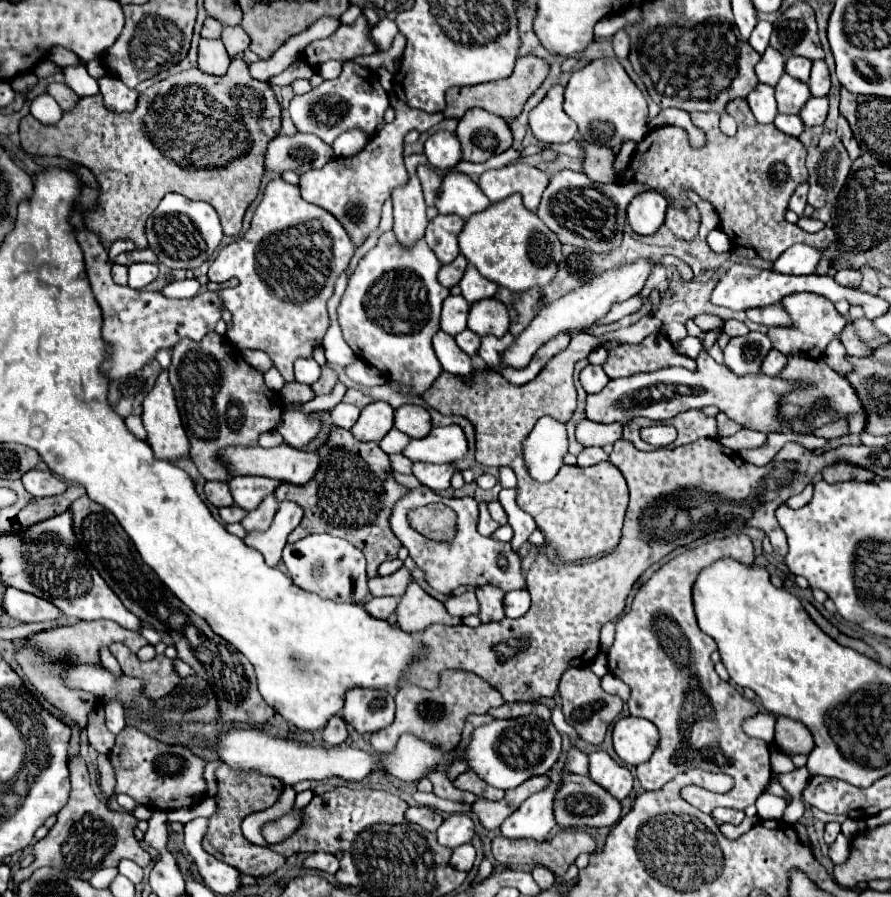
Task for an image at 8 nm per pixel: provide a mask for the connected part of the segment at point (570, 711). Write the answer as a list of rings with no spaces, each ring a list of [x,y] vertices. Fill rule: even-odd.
[[[588,666],[568,668],[560,678],[558,692],[562,696],[562,714],[566,722],[574,726],[580,738],[586,740],[588,744],[600,744],[604,740],[608,726],[618,718],[618,714],[622,712],[622,704],[624,704],[620,696],[608,694],[602,690],[600,680],[592,674],[592,670],[588,670]]]

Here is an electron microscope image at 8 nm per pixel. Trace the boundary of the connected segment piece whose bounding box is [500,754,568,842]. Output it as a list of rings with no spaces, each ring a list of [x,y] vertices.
[[[562,754],[556,766],[552,766],[552,770],[548,772],[550,784],[544,790],[532,794],[512,816],[504,820],[500,830],[506,838],[534,838],[538,842],[548,838],[548,832],[556,826],[554,798],[562,786],[564,774],[568,774],[568,770],[566,756]]]

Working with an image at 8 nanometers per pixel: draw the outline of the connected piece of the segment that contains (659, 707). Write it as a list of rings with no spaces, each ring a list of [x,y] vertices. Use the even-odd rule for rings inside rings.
[[[732,534],[728,538],[712,540],[686,550],[666,562],[648,582],[640,586],[630,612],[616,622],[616,640],[608,652],[610,672],[632,690],[628,700],[630,714],[648,718],[660,730],[660,744],[656,752],[636,770],[642,788],[660,790],[678,772],[688,768],[724,772],[734,778],[734,788],[728,794],[714,794],[698,786],[684,788],[684,800],[706,814],[718,806],[744,810],[758,800],[772,778],[768,744],[758,738],[748,738],[748,734],[742,732],[742,722],[754,716],[758,708],[732,684],[718,678],[714,662],[710,660],[716,644],[698,628],[694,616],[692,586],[696,574],[720,558],[754,564],[752,540],[746,534]]]

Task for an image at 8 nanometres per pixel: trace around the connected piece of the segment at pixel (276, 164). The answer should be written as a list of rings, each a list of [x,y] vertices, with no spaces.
[[[278,134],[266,150],[266,168],[276,172],[294,170],[296,174],[304,174],[314,168],[322,168],[326,162],[334,158],[332,148],[312,134],[294,134],[284,136]]]

